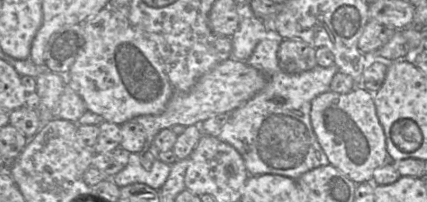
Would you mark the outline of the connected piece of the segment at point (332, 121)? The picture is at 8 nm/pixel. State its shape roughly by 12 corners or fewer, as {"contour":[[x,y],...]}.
{"contour":[[329,90],[310,118],[329,164],[355,183],[394,162],[374,94]]}

